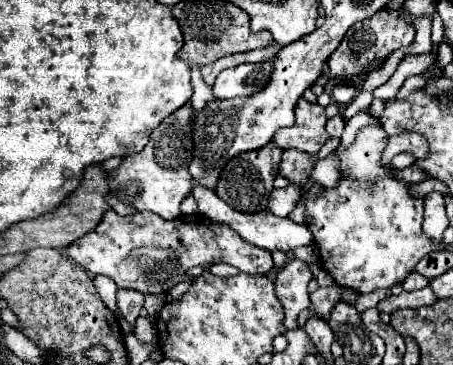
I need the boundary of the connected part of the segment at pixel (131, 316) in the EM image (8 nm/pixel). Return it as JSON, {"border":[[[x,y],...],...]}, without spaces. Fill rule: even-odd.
{"border":[[[118,290],[116,300],[118,300],[120,314],[134,328],[134,322],[140,316],[140,310],[142,310],[142,304],[144,304],[144,296],[140,292],[136,292],[136,290]]]}

